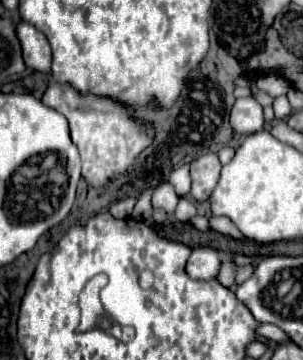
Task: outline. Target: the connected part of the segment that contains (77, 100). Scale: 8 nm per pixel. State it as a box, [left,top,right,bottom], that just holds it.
[41,83,151,187]

